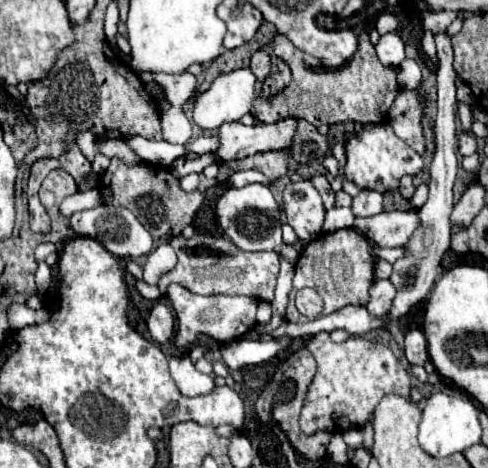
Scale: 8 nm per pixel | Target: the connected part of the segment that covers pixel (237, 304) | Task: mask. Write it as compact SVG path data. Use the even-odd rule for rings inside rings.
M170 285L166 291L168 301L172 303L174 311L178 311L178 333L174 345L184 349L198 339L198 335L208 335L218 343L228 343L232 339L242 337L256 325L256 299L252 297L228 297L228 295L212 295L202 297L190 293L180 285Z

